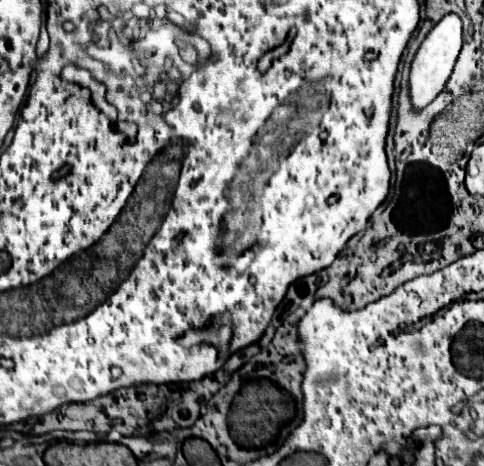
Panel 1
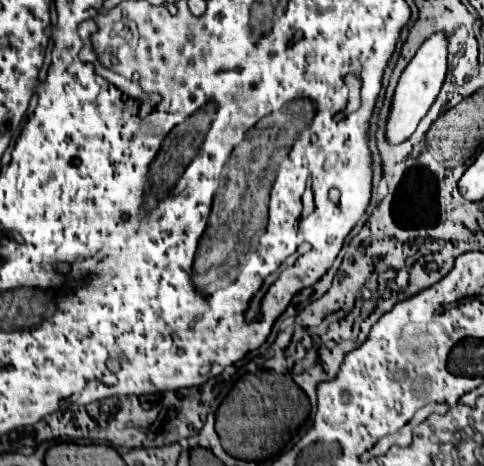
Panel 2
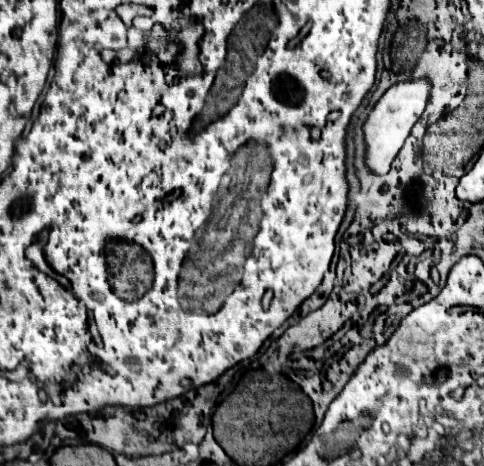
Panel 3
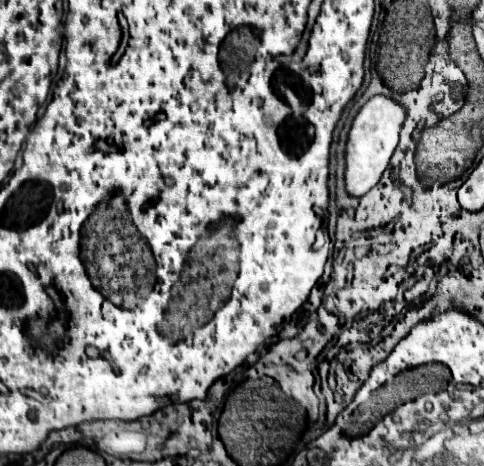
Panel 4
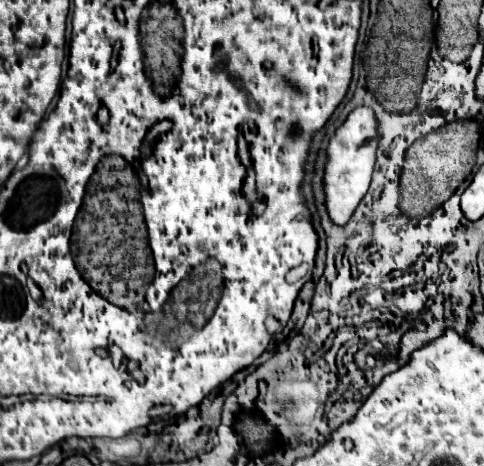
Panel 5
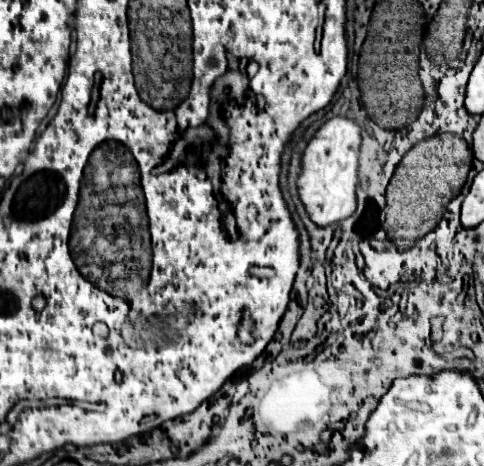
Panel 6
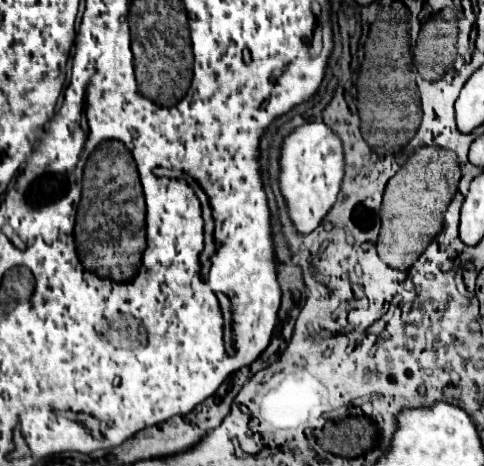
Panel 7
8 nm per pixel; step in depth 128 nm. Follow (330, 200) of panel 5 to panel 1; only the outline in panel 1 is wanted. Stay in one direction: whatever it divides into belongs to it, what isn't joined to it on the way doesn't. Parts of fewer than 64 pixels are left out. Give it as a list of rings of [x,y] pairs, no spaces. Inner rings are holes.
[[[450,12],[446,14],[424,38],[422,46],[418,48],[414,62],[412,62],[412,70],[410,70],[410,98],[412,104],[416,104],[416,108],[424,108],[426,104],[430,104],[444,88],[444,84],[448,82],[452,68],[458,60],[458,54],[462,50],[462,20],[458,14]]]

